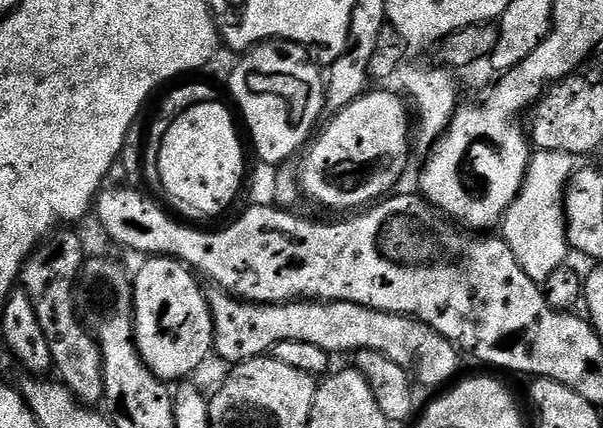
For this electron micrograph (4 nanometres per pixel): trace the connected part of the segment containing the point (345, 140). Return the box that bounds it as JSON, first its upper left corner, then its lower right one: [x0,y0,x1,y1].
[301,91,413,211]

